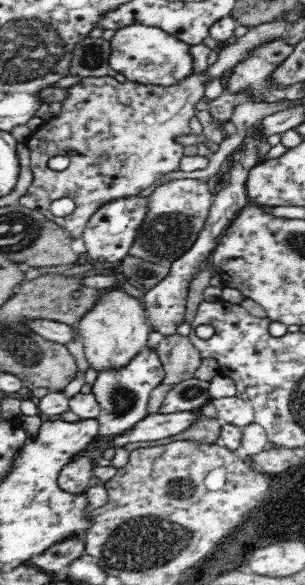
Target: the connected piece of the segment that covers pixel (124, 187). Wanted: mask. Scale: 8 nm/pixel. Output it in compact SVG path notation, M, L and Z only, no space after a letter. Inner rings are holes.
M283 18L249 27L248 32L238 37L235 43L227 44L223 48L219 53L219 59L213 65L208 65L207 70L200 74L192 73L170 86L141 84L127 79L119 82L113 77L101 76L84 77L79 83L68 87L69 95L61 101L60 113L51 120L45 120L41 127L31 133L25 141L29 148L33 181L27 190L28 193L21 197L18 204L37 210L50 222L65 228L73 239L83 235L88 219L101 206L105 206L115 199L135 197L143 189L151 187L163 175L167 175L167 172L179 170L179 161L183 157L184 147L175 139L191 133L189 119L196 115L195 105L206 99L204 96L205 83L209 79L225 79L231 70L248 59L248 56L258 49L257 47L261 47L273 39L284 37L287 31L289 31L289 21L285 21ZM55 155L69 157L69 166L62 171L51 170L49 159L53 159ZM64 197L69 197L75 202L75 209L67 216L57 217L51 212L50 204Z

